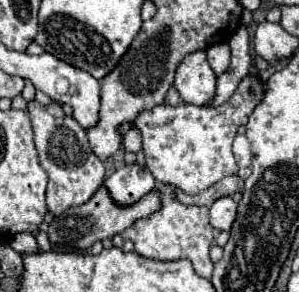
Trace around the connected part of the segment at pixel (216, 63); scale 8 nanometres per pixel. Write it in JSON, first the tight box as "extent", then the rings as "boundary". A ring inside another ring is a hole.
{"extent":[207,43,231,75],"boundary":[[[227,43],[221,45],[213,45],[207,49],[207,61],[211,65],[211,69],[219,75],[229,67],[229,59],[231,59],[231,49]]]}

